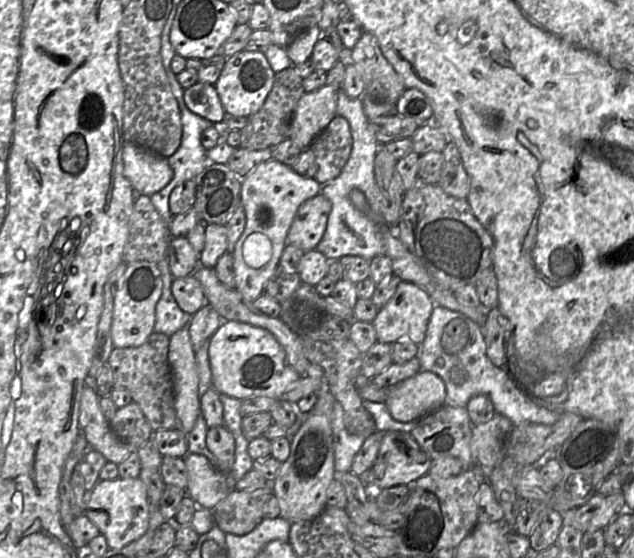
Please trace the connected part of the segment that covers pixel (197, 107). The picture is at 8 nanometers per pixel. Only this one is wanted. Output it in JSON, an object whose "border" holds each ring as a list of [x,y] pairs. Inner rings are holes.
{"border":[[[197,81],[184,90],[183,99],[192,113],[214,125],[220,125],[227,116],[214,85]]]}

